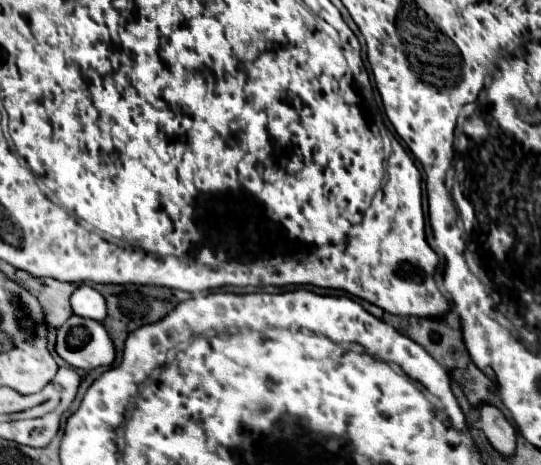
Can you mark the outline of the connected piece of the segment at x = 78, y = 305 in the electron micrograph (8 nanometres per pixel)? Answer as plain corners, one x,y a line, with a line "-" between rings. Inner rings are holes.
80,286
74,294
72,294
72,310
74,314
78,316
84,316
84,318
92,318
92,320
98,320
102,322
106,318
106,302
104,302
104,296
90,288
90,286

